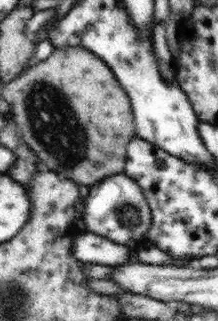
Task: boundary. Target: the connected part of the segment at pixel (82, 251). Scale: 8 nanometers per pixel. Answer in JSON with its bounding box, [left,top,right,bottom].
[72,230,132,265]

